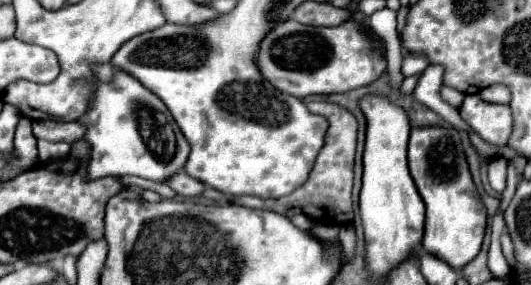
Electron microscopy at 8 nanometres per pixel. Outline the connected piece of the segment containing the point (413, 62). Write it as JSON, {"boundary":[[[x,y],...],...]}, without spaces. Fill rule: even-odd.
{"boundary":[[[408,54],[403,59],[401,71],[404,77],[409,77],[422,73],[428,65],[424,54]]]}

